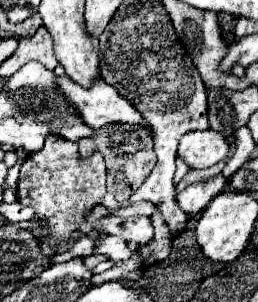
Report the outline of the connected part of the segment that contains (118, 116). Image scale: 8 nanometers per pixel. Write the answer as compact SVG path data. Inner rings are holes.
M64 75L56 77L56 89L66 97L90 129L98 129L108 123L134 123L148 127L132 103L120 97L118 91L102 79L94 79L90 87L82 87Z

